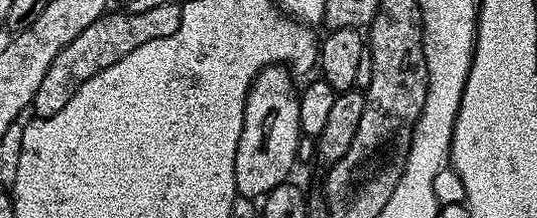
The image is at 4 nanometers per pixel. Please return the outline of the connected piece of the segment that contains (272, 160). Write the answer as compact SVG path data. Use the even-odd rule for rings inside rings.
M285 66L266 67L255 78L254 83L246 93L244 105L244 125L242 132L237 135L238 148L236 149L236 189L239 196L257 200L265 197L276 185L287 182L291 178L290 170L296 166L297 143L304 135L300 125L300 105L298 104L299 92L294 89L290 80L291 72Z

